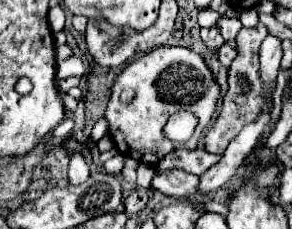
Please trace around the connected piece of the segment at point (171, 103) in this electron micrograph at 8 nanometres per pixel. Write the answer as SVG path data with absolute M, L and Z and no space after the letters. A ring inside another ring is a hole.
M168 45L128 63L126 69L120 71L114 79L110 91L106 119L110 123L110 135L116 143L116 149L124 157L132 157L144 165L156 165L164 155L178 147L190 151L196 149L198 137L210 123L218 99L218 85L204 59L186 47ZM182 109L194 113L198 117L198 125L186 143L172 143L172 139L164 135L164 125L172 113Z

